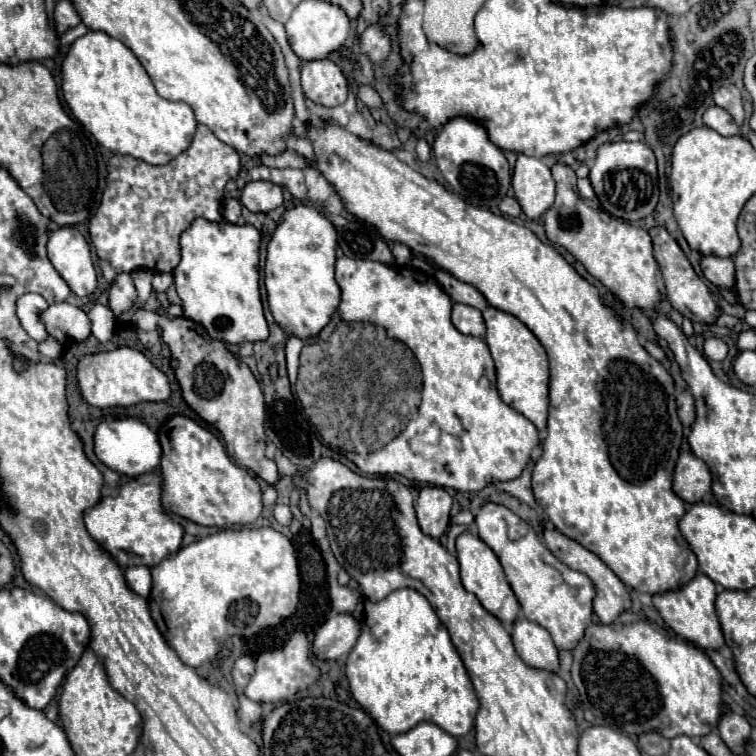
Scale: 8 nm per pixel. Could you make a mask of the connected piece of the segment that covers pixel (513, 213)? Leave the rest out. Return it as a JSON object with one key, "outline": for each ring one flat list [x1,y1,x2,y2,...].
{"outline":[[503,197,503,201,499,203,499,209,503,215,509,215,509,217,517,217,521,213,521,205,517,203,515,197]]}

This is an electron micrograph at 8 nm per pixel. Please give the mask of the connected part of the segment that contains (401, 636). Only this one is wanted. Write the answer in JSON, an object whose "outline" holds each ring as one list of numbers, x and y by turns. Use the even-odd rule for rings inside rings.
{"outline":[[397,589,377,603,361,597,353,611,353,617,361,625,361,635,347,657,345,677,349,681,351,695,377,721,377,725,383,731,397,735,409,731,421,721,429,721,439,725,453,737,467,735,473,727,479,701,463,667,463,661,429,601,415,589]]}

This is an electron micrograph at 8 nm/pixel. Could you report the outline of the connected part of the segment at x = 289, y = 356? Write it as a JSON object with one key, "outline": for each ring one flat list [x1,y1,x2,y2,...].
{"outline":[[289,335,289,339,287,339,287,345,285,345,287,375,292,389,294,389,294,385,297,381,299,353,301,353,301,349,303,349,306,343,307,340,299,339,299,337,295,337,295,335]]}

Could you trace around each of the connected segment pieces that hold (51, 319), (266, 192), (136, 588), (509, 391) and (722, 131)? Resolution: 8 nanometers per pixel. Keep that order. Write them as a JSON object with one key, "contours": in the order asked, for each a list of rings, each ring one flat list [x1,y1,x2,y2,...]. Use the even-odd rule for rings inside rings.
{"contours":[[[53,303,41,313,41,323,47,333,55,337,59,343,81,341,91,333,91,323,87,313,71,303]],[[249,181,241,191,241,205,249,211,267,213,283,205,283,187,271,181]],[[147,567,125,569,125,581,129,589,141,597,147,597,151,591,151,571]],[[487,307,483,311,483,319,487,325,485,343,489,345,489,351,495,361,495,373,497,373,497,391,499,397,525,415,539,431,547,427,547,407,549,407,549,363,547,353,537,341,537,337,523,325,517,317,499,311,495,307]],[[713,105,713,107,709,107,705,111,703,123,709,129,717,131,719,135,739,135,739,127,735,125,731,113,727,109,723,109,723,107,717,107,717,105]]]}

